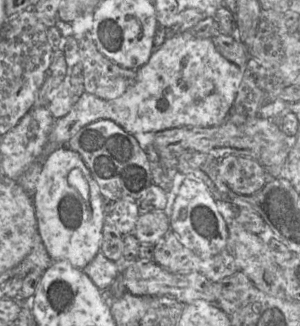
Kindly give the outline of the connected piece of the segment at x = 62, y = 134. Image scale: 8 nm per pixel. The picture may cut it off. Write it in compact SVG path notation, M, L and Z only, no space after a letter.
M190 31L167 37L136 72L135 83L121 96L105 100L84 92L65 116L55 120L44 154L17 180L31 197L44 158L52 150L66 146L81 128L98 120L112 120L132 135L153 135L177 127L218 126L226 121L243 74L239 66L218 52L212 38L197 38Z

